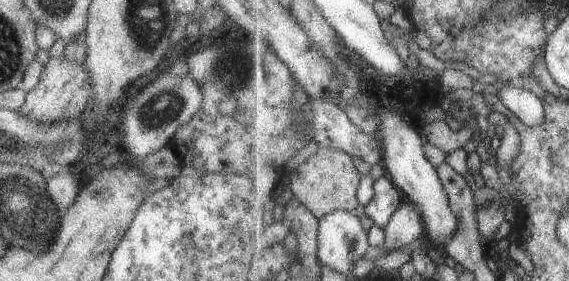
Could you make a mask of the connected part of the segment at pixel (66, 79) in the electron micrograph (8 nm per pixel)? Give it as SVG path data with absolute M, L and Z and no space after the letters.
M64 57L52 58L42 67L38 84L25 93L25 99L18 112L37 123L63 123L80 112L86 111L93 98L88 82L88 72L82 64L70 64Z

